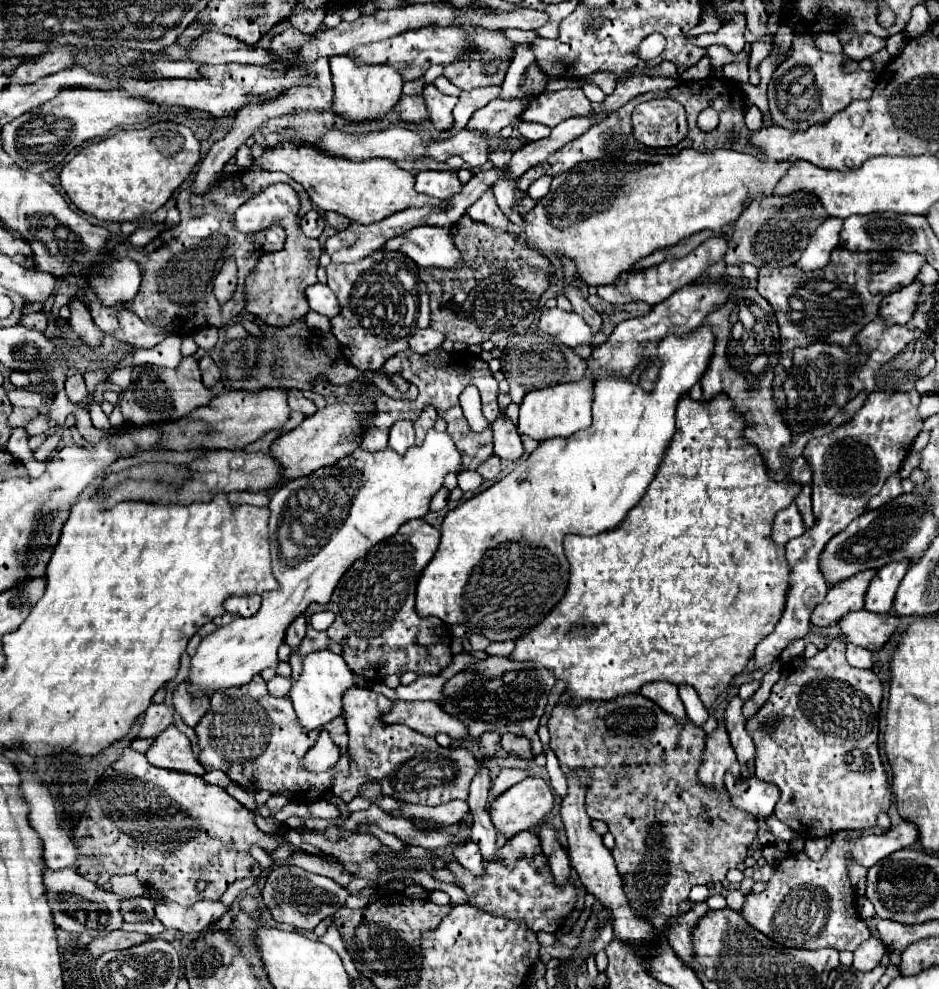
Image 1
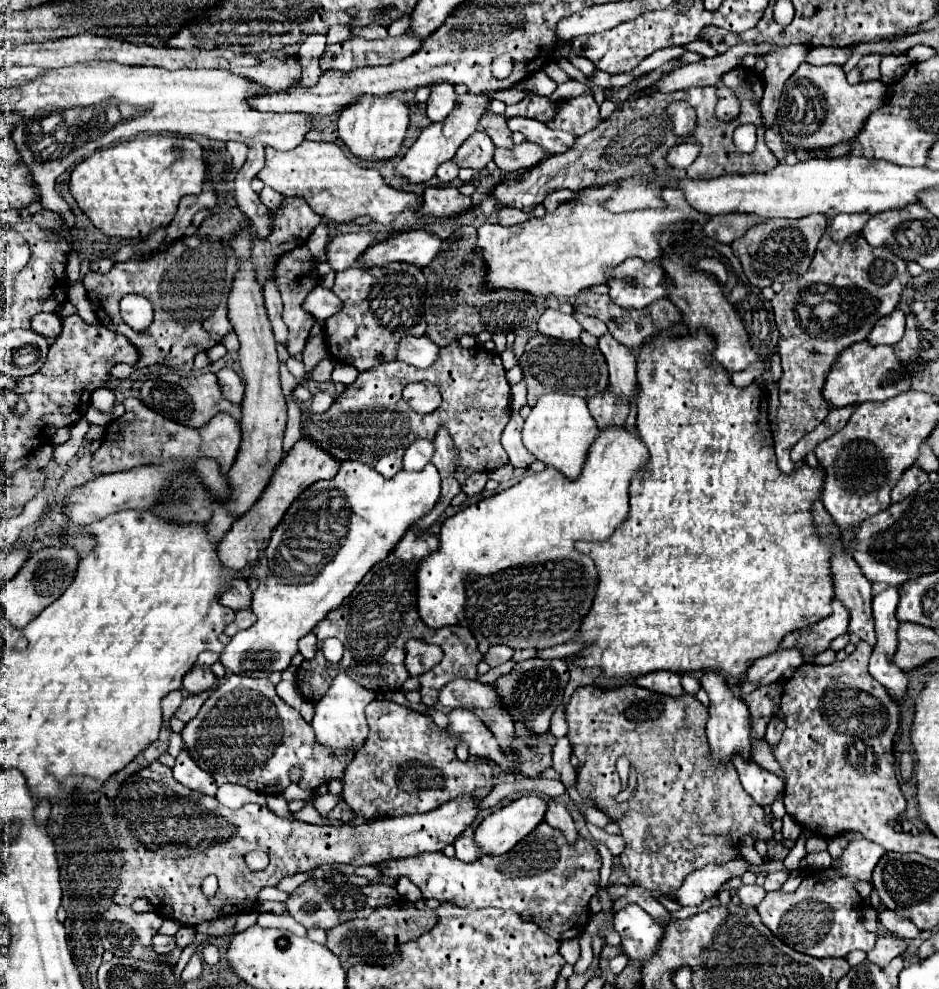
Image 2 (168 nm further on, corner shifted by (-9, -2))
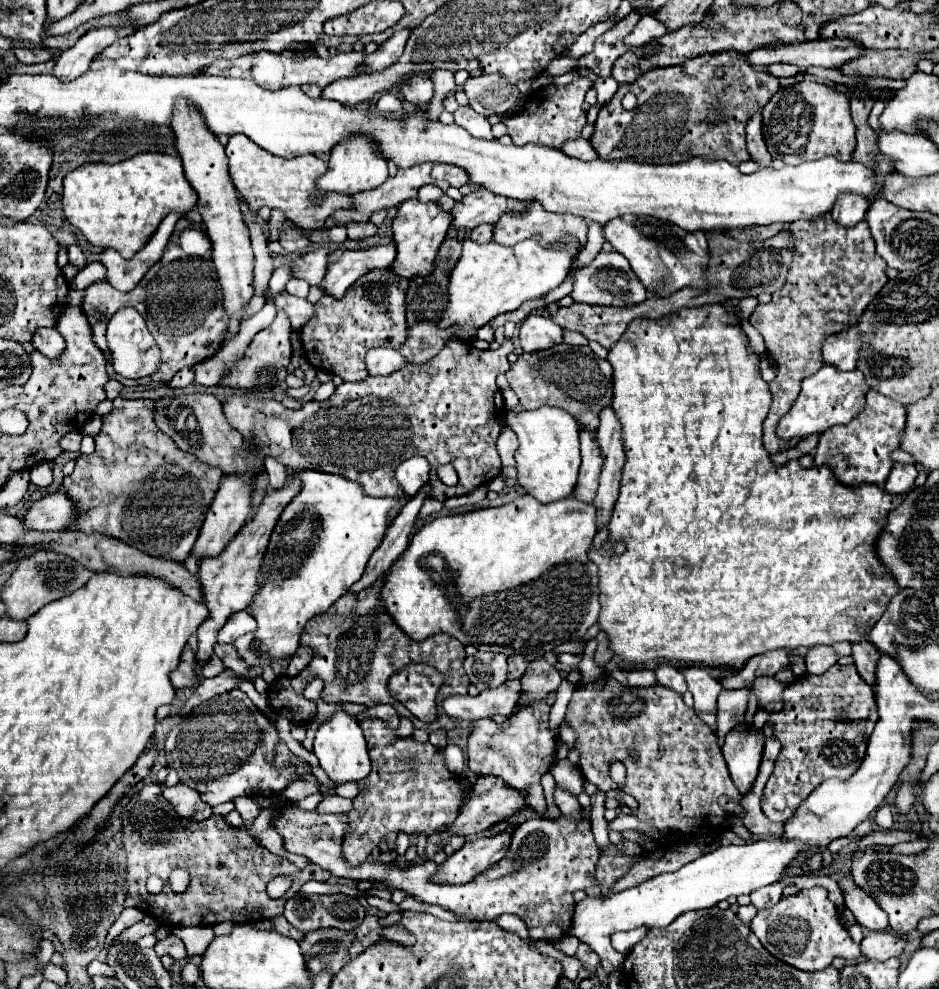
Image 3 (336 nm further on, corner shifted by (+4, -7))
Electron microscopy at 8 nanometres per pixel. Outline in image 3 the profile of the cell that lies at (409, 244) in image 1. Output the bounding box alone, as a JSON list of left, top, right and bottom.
[319,246,395,298]

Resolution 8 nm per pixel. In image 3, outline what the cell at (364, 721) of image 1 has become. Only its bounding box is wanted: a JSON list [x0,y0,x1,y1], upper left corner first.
[343,718,463,866]

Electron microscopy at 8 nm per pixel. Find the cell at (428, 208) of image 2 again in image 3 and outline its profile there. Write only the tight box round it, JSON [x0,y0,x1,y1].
[389,198,453,280]

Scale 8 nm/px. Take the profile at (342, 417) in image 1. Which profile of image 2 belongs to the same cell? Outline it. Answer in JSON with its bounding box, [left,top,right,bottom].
[218,435,340,569]

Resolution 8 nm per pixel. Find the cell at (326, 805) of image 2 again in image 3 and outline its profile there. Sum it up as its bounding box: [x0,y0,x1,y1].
[317,796,353,814]

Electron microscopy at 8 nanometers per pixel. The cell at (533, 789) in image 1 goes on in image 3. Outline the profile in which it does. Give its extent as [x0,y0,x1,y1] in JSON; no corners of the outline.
[431,830,513,884]

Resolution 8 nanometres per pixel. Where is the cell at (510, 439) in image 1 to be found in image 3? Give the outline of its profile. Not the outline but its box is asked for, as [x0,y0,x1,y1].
[497,426,519,466]

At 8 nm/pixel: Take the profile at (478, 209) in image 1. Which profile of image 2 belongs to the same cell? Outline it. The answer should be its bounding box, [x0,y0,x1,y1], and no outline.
[478,181,710,297]

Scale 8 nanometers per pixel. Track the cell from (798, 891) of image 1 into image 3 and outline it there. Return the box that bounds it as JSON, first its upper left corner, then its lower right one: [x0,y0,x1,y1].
[751,886,861,972]

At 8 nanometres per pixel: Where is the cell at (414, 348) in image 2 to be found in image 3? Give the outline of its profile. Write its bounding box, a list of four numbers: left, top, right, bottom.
[365,348,407,376]

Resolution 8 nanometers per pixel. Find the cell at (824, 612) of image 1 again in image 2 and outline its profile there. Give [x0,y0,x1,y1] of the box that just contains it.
[780,599,850,661]

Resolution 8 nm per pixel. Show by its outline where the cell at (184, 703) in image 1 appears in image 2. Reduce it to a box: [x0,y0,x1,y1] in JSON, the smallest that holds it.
[184,667,216,695]

